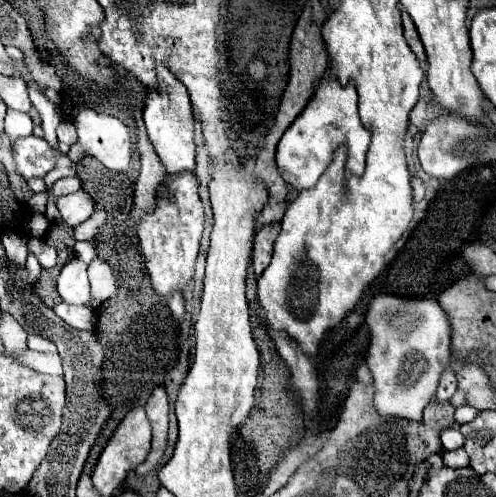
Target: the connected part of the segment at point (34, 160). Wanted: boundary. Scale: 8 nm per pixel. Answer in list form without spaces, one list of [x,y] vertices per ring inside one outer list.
[[[29,135],[17,139],[13,147],[13,157],[17,163],[17,171],[25,177],[45,177],[53,167],[57,159],[57,151],[41,137]]]

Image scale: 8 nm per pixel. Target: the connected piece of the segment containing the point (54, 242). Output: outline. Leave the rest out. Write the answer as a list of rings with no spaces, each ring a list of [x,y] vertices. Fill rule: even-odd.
[[[53,225],[45,239],[43,239],[47,245],[55,247],[59,257],[57,257],[57,265],[63,267],[65,263],[69,263],[73,257],[75,257],[75,251],[73,251],[73,245],[75,245],[75,237],[73,237],[73,229],[67,227],[67,225]]]

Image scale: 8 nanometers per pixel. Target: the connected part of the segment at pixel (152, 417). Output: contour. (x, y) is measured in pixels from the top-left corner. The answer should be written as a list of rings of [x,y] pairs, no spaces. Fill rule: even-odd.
[[[155,387],[151,397],[145,403],[147,417],[153,427],[153,445],[147,455],[147,459],[137,465],[137,475],[147,475],[155,469],[155,465],[161,461],[165,447],[167,447],[167,427],[169,427],[169,403],[167,403],[167,393],[165,387]]]

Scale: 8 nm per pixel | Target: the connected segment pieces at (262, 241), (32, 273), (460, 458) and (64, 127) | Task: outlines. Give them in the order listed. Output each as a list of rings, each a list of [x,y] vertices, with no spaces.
[[[279,223],[273,225],[265,225],[257,231],[255,235],[255,245],[253,245],[253,271],[255,275],[261,275],[265,271],[265,267],[271,263],[271,255],[273,255],[273,243],[279,235]]]
[[[29,253],[26,261],[26,269],[28,272],[29,283],[31,283],[31,285],[37,283],[42,271],[40,263],[35,258],[36,257],[33,254]]]
[[[453,449],[453,451],[443,451],[443,463],[449,465],[449,467],[465,467],[469,465],[469,459],[467,459],[467,453],[465,449]]]
[[[59,123],[59,127],[57,127],[57,139],[67,143],[67,145],[73,145],[77,141],[75,125],[73,123]]]

